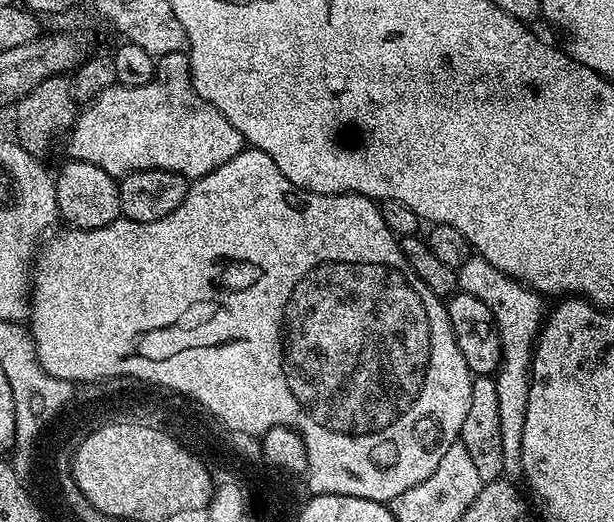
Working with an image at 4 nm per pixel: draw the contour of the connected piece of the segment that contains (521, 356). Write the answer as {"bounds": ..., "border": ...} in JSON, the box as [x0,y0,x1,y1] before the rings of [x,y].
{"bounds":[457,255,544,479],"border":[[[471,255],[457,270],[458,289],[472,295],[492,311],[498,334],[502,340],[502,362],[493,378],[500,419],[503,474],[510,479],[522,477],[522,448],[524,447],[524,415],[528,412],[530,360],[534,357],[534,343],[544,320],[543,298],[520,281],[513,281],[483,257]]]}

